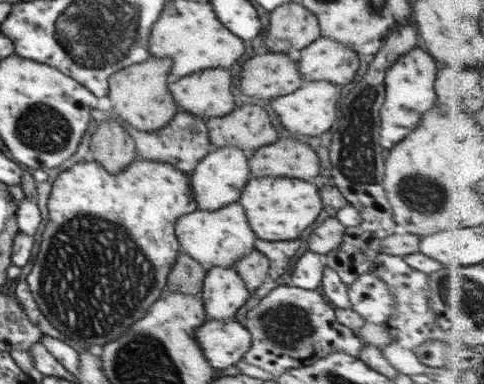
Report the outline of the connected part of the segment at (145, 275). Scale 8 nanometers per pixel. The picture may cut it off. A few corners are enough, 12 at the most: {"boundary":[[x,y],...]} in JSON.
{"boundary":[[59,173],[27,283],[97,350],[165,292],[191,174]]}

